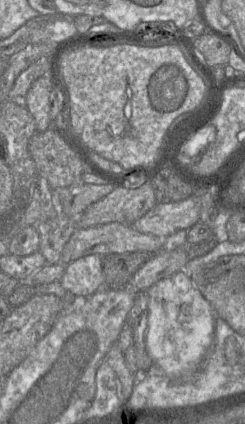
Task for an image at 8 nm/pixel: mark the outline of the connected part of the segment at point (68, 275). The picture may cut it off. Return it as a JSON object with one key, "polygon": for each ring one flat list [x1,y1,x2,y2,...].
{"polygon":[[86,255,65,265,60,283,72,296,93,295,104,287,102,256]]}

